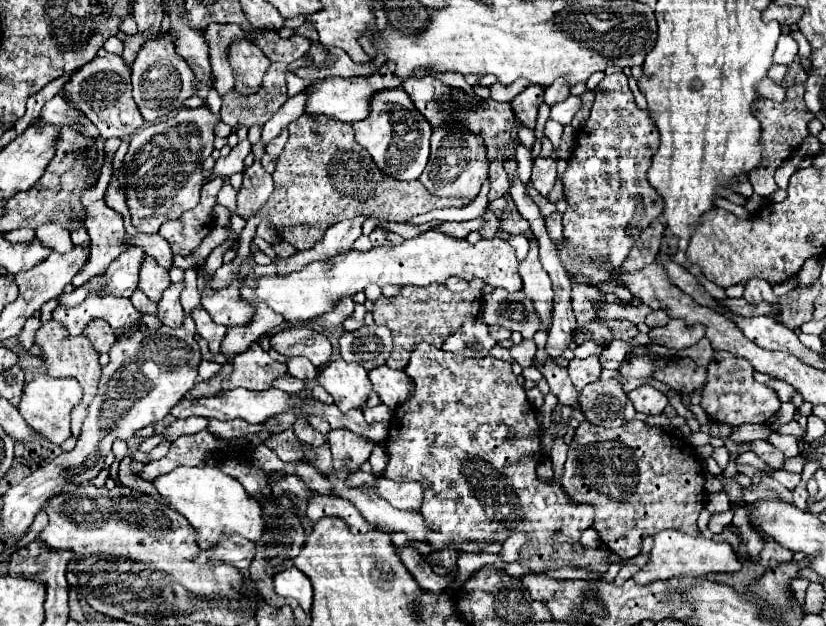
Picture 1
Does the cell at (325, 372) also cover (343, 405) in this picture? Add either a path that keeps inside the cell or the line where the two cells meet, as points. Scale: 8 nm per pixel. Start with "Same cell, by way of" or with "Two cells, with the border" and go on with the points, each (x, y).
Same cell, by way of (350, 398)

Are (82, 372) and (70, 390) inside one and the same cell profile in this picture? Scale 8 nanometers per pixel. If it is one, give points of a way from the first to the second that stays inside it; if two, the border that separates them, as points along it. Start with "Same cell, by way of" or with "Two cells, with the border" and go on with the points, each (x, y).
Two cells, with the border (48, 374), (55, 378), (72, 378), (78, 381), (83, 389), (82, 400), (76, 405), (71, 414), (72, 436)

